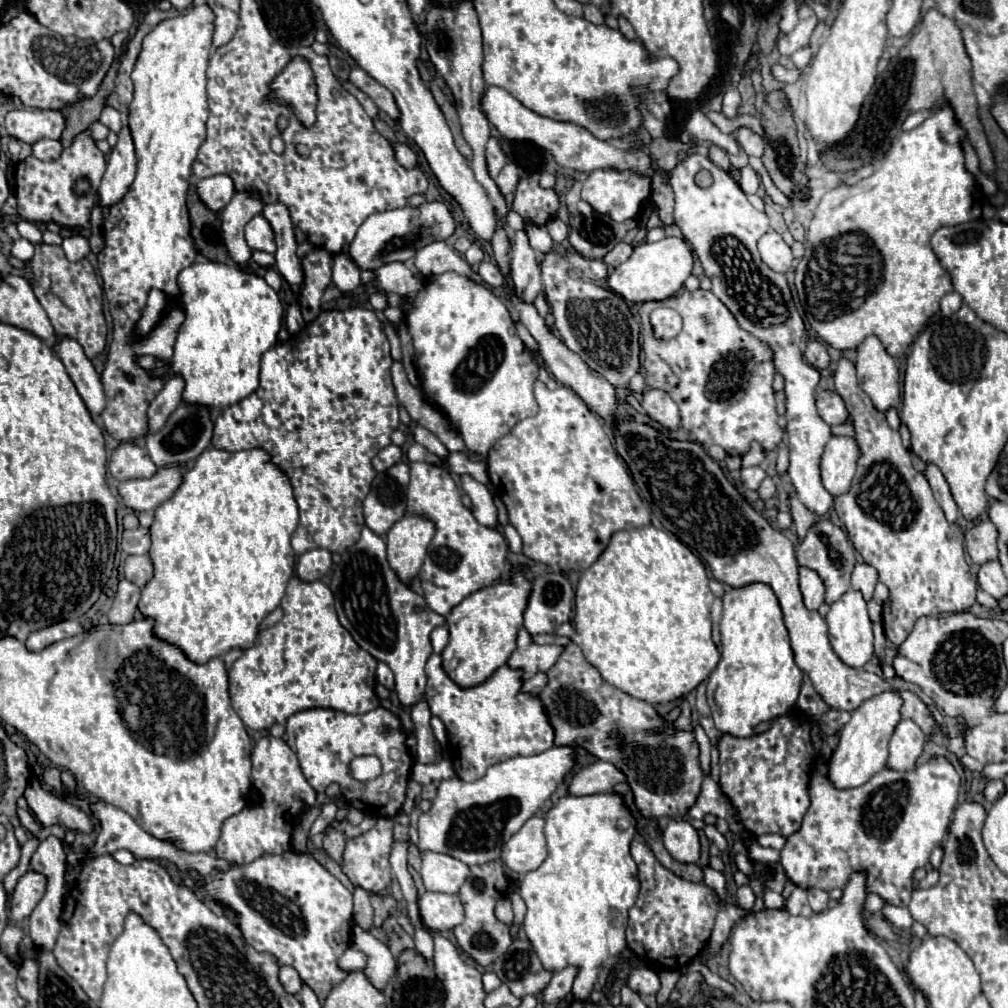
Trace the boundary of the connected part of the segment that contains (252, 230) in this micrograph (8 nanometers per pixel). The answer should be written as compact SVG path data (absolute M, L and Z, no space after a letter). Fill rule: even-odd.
M255 216L247 226L245 226L245 238L251 250L263 250L273 254L275 252L275 238L273 238L273 228L263 216Z

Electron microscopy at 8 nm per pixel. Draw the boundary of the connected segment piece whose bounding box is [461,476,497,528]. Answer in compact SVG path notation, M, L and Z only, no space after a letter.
M461 476L461 488L469 494L473 502L471 512L477 518L477 522L487 528L495 528L497 526L497 506L493 504L493 496L489 494L489 490L477 480L473 480L471 476Z

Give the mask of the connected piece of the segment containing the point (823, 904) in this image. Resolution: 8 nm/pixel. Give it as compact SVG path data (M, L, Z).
M811 888L809 890L809 904L813 908L813 912L823 912L829 904L829 894L825 890L819 888Z

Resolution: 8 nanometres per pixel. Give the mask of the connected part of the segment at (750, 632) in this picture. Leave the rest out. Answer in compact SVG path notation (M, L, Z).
M767 584L733 588L723 596L721 660L707 678L707 702L721 734L745 738L761 722L789 714L799 696L803 672L793 660L779 600Z

